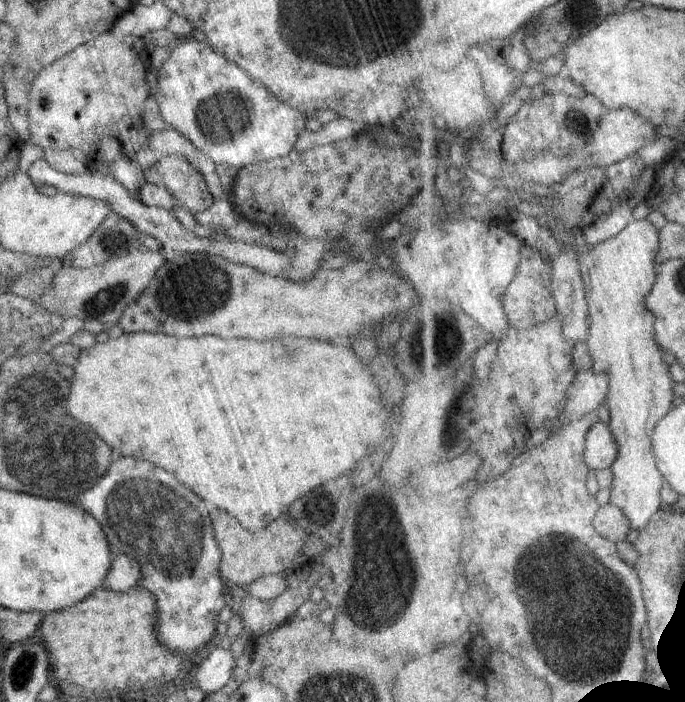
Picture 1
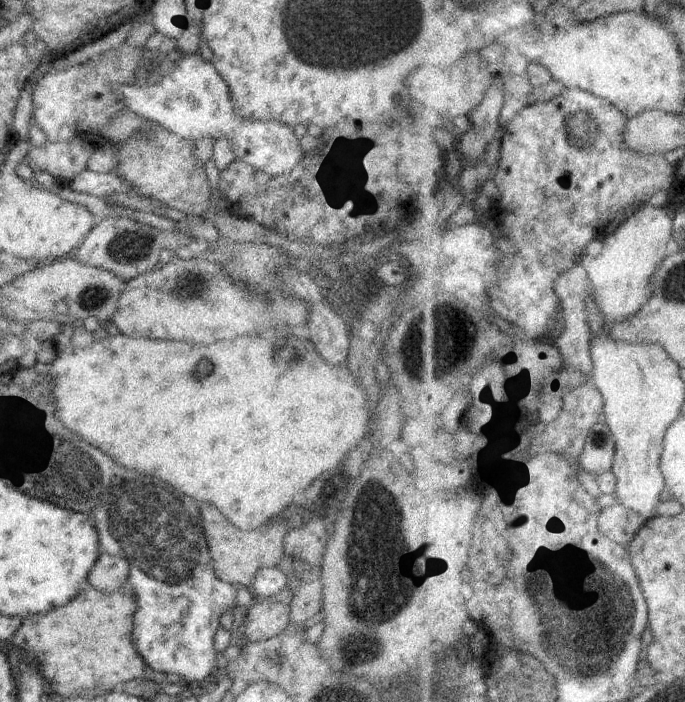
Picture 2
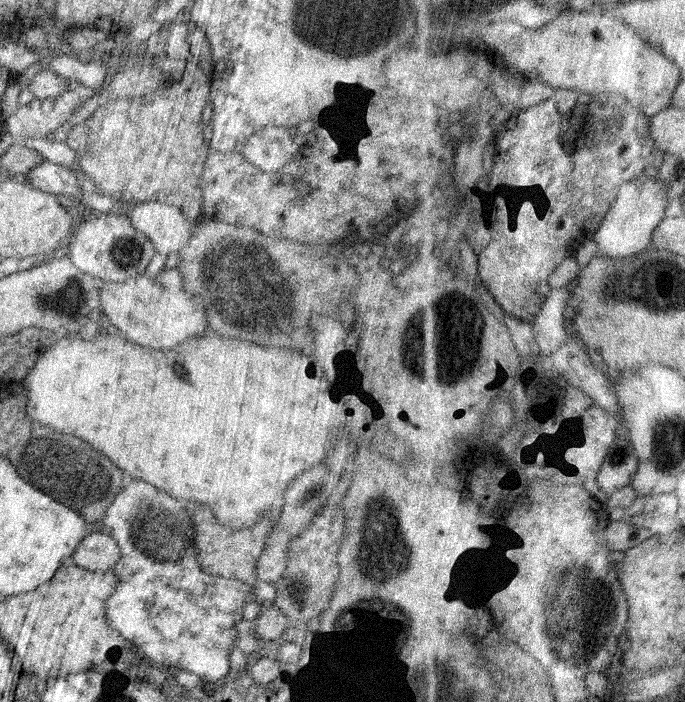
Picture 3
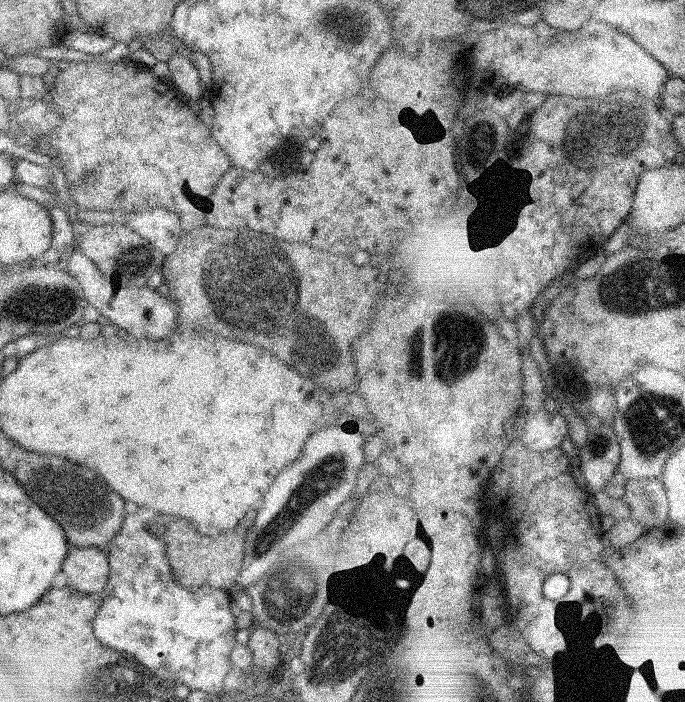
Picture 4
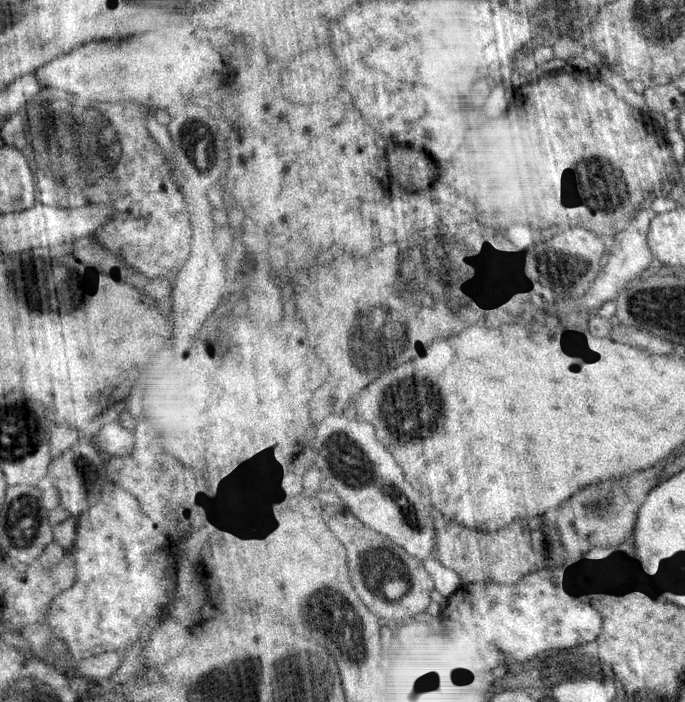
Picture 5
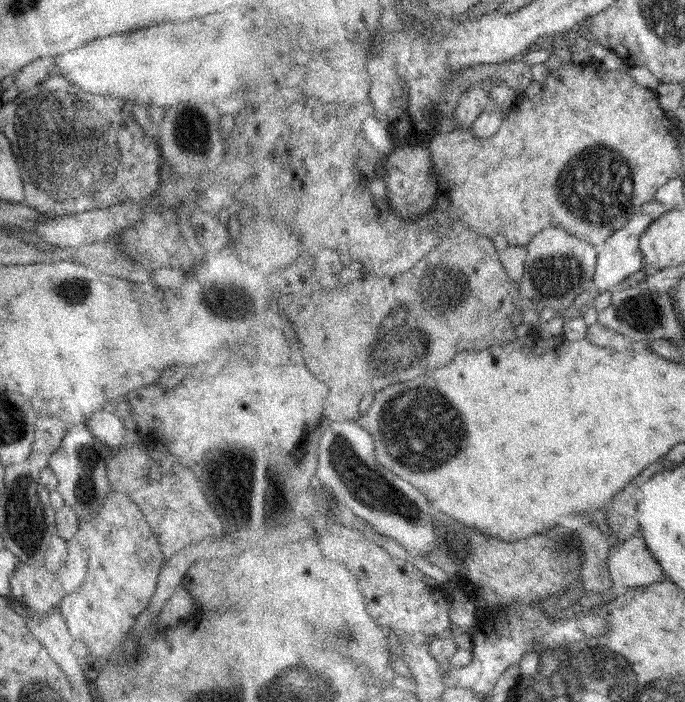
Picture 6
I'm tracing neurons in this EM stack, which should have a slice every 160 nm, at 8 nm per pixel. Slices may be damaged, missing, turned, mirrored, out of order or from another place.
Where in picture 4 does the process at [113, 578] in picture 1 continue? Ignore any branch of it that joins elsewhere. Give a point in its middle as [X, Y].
[87, 569]

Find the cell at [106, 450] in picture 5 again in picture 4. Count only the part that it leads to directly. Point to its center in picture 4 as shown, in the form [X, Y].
[545, 432]

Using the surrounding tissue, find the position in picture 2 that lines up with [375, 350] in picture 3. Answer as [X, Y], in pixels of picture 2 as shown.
[377, 357]

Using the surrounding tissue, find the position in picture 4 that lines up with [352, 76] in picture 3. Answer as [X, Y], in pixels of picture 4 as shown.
[353, 82]

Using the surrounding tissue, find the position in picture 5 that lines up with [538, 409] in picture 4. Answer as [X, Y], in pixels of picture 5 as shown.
[143, 412]

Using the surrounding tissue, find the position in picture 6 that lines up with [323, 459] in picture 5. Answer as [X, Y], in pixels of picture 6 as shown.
[328, 471]

